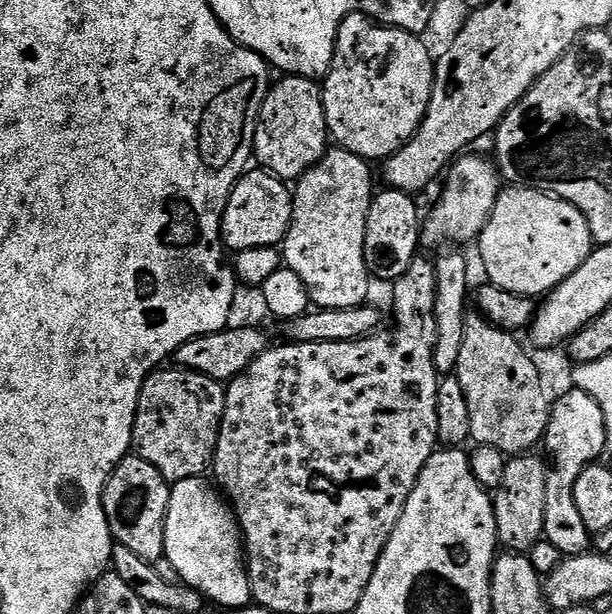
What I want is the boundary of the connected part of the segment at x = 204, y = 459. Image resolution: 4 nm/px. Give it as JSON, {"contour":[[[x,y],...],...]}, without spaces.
{"contour":[[[159,368],[142,386],[134,421],[133,453],[148,460],[173,484],[201,478],[213,467],[220,424],[224,416],[226,386],[206,374],[185,368]]]}

